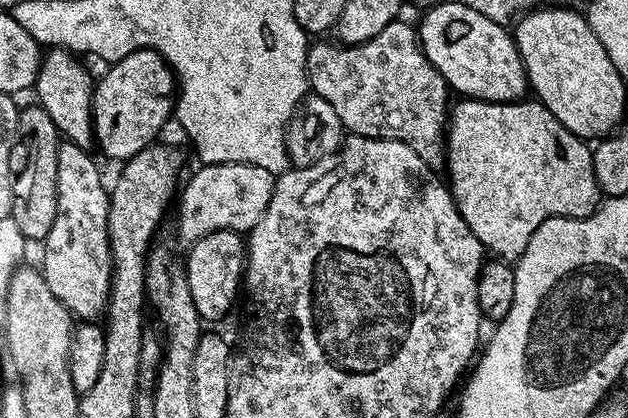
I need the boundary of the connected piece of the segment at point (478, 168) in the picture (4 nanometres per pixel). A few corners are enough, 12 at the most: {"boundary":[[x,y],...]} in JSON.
{"boundary":[[461,99],[447,184],[486,254],[603,200],[536,99]]}

